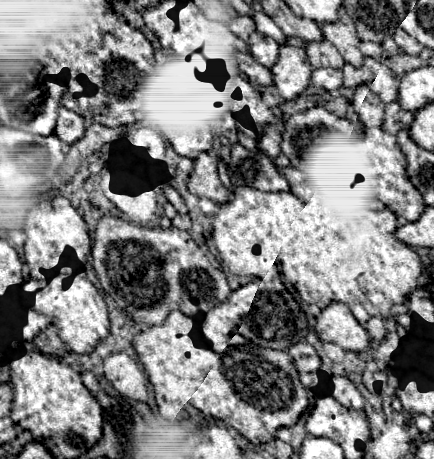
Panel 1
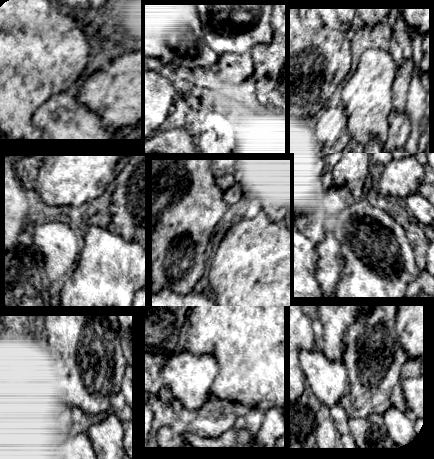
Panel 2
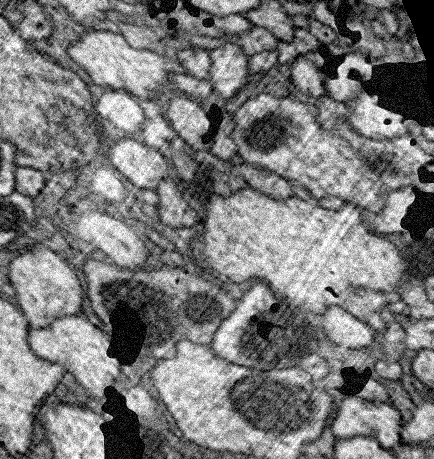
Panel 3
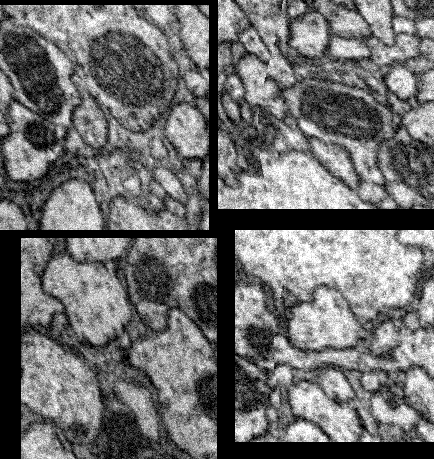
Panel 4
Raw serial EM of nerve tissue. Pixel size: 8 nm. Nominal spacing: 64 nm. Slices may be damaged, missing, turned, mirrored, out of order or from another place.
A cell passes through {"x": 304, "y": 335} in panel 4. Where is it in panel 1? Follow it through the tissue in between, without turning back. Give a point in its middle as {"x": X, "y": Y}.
{"x": 336, "y": 324}

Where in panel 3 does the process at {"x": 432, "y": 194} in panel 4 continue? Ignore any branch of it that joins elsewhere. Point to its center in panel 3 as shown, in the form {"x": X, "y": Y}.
{"x": 401, "y": 163}

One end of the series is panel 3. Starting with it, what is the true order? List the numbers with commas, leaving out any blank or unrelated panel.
3, 1, 2, 4

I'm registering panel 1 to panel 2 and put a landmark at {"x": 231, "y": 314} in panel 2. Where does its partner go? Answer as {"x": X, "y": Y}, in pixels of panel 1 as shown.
{"x": 315, "y": 259}

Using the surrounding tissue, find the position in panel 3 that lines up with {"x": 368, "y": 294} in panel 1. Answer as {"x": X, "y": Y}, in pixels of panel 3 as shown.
{"x": 356, "y": 290}

